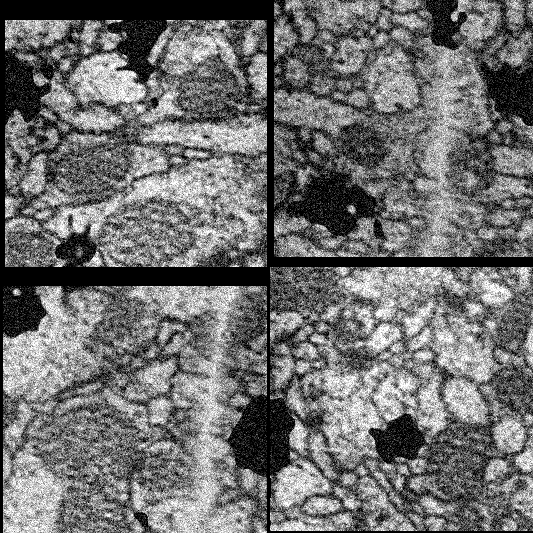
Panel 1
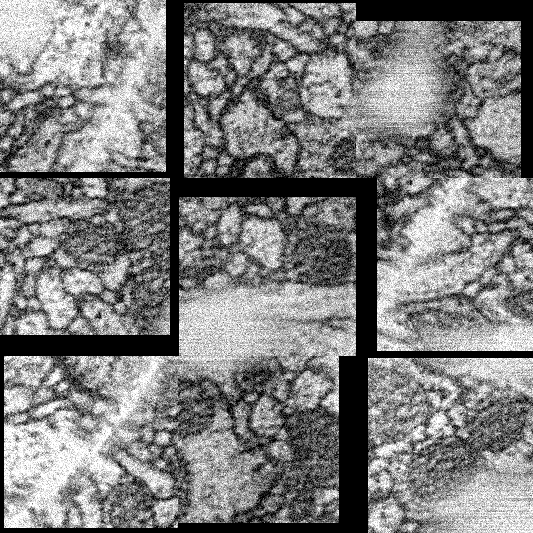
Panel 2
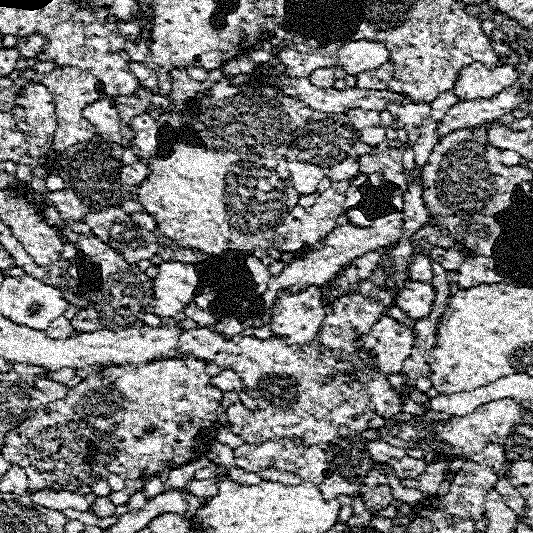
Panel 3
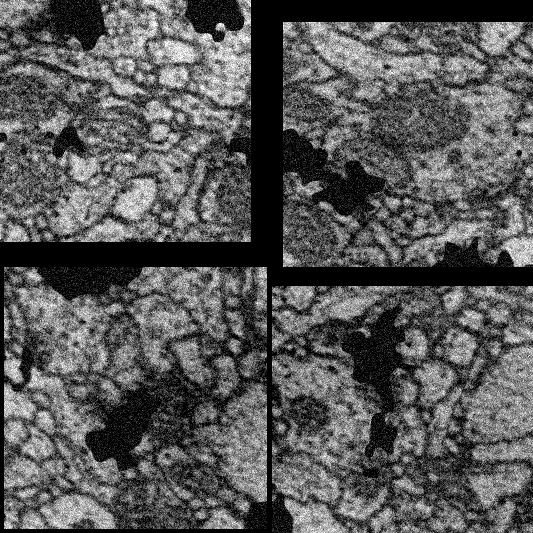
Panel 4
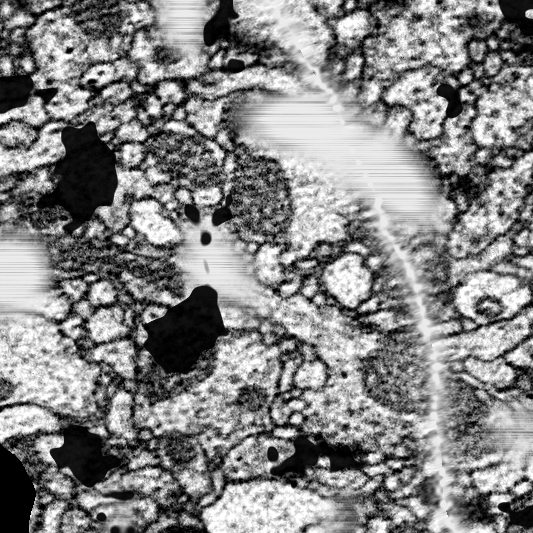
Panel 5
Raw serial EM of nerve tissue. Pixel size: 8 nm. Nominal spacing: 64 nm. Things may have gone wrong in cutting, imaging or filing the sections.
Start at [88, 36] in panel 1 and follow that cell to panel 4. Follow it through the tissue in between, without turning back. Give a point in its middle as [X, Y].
[40, 447]

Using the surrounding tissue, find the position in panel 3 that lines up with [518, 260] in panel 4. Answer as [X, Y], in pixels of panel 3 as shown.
[232, 517]

